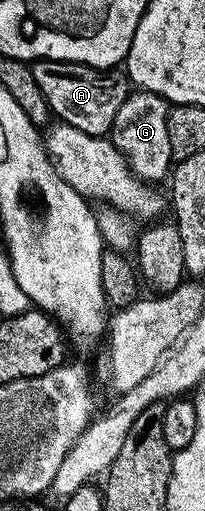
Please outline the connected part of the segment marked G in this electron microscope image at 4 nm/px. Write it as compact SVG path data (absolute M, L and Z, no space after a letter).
M139 89L127 93L124 104L120 104L120 112L116 112L114 127L108 137L124 156L130 171L143 182L158 184L162 177L163 181L171 173L174 162L168 134L171 116L172 110L165 98Z

